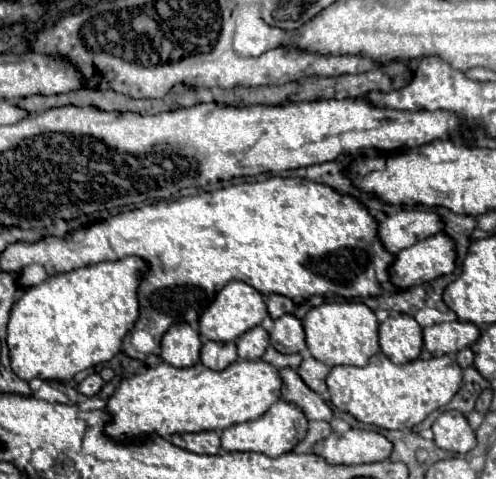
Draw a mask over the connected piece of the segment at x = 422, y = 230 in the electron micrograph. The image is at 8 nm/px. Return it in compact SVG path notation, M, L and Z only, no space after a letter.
M410 209L380 219L378 235L390 253L398 253L444 229L444 221L434 211Z

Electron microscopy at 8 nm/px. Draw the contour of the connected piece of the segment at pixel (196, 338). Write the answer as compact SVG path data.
M176 323L166 331L160 343L160 357L174 367L190 367L200 361L202 339L188 323Z

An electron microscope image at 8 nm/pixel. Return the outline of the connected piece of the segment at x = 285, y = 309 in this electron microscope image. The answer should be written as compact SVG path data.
M272 293L272 295L266 295L264 301L266 301L268 313L270 313L272 319L282 317L282 315L294 311L294 303L292 303L288 297L284 297L284 295L276 295L276 293Z

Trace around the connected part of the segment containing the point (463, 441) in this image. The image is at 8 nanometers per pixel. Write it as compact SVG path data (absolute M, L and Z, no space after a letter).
M444 411L432 425L434 443L452 453L468 453L476 447L476 435L460 411Z

